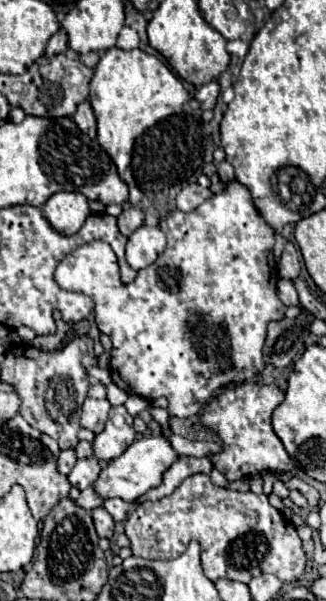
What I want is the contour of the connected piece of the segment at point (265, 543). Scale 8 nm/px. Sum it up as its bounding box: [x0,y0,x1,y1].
[126,473,306,583]

